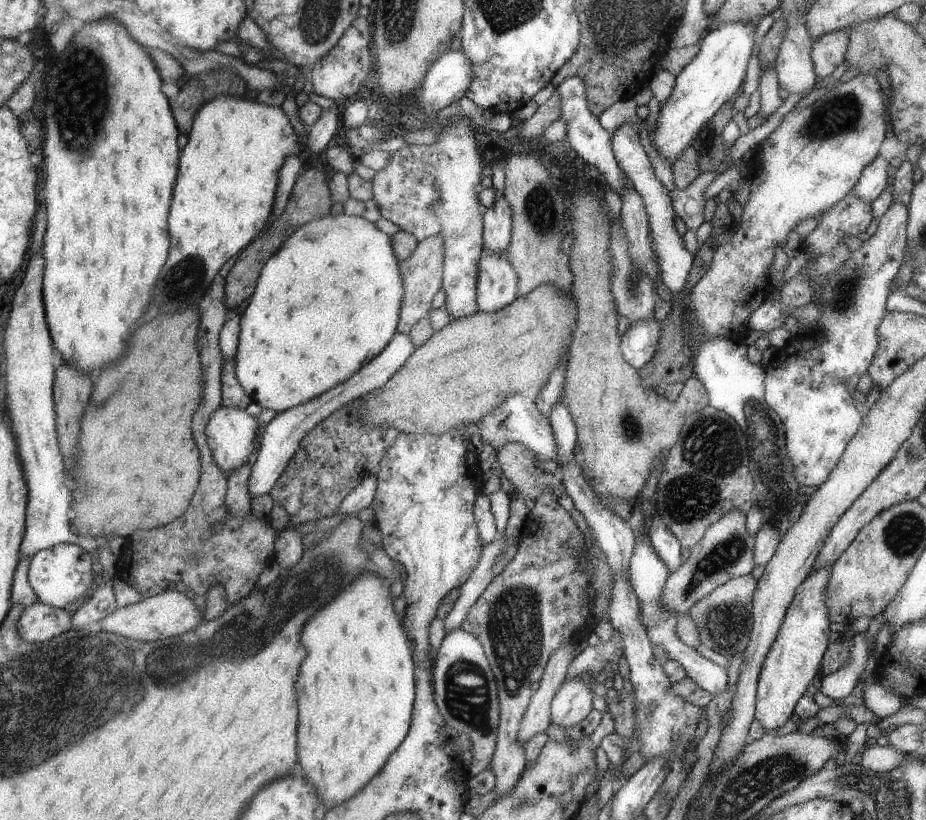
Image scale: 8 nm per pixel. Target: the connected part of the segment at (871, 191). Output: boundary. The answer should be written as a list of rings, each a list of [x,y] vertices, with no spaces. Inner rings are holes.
[[[877,155],[859,175],[858,181],[851,191],[870,203],[871,198],[877,198],[879,192],[887,184],[887,166],[889,166],[888,161]]]

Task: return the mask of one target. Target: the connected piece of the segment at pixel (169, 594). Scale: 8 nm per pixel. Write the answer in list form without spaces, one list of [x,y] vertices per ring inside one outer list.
[[[166,590],[158,595],[143,598],[138,603],[119,607],[114,613],[100,620],[97,627],[110,633],[115,633],[143,642],[160,641],[184,635],[205,622],[203,612],[199,612],[198,605],[189,596],[176,590]]]

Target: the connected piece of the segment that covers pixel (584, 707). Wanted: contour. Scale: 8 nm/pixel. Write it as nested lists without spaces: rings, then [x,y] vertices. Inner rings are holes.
[[[579,678],[563,679],[563,682],[557,687],[555,694],[552,696],[550,702],[550,724],[559,725],[563,727],[565,732],[567,728],[573,724],[581,722],[587,713],[592,709],[591,702],[593,702],[592,693],[587,688],[587,684]]]

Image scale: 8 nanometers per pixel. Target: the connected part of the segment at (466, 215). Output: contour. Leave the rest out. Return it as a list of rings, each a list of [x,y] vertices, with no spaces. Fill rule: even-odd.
[[[461,114],[457,122],[444,127],[437,133],[437,143],[433,146],[408,145],[391,153],[389,163],[385,168],[375,172],[370,181],[372,200],[379,207],[380,216],[399,226],[414,236],[417,242],[430,237],[441,235],[443,245],[443,292],[446,299],[443,307],[455,319],[473,315],[477,311],[476,288],[478,282],[478,264],[481,258],[481,212],[477,194],[473,192],[479,182],[481,172],[481,152],[477,148],[473,129],[470,122]]]

